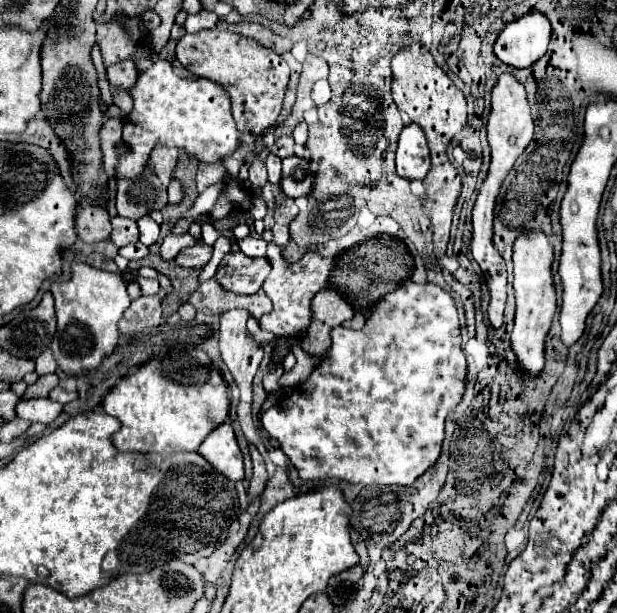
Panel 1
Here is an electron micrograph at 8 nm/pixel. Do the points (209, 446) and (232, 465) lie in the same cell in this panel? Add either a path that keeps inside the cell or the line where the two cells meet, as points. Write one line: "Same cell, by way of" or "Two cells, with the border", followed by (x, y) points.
Same cell, by way of (220, 457)

